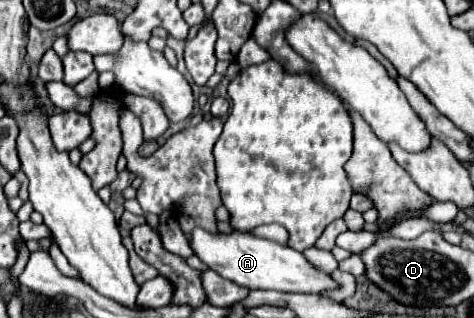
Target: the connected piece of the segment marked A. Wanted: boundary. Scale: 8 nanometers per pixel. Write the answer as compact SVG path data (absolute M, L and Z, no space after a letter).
M194 228L190 238L190 248L194 254L216 274L222 278L236 282L248 290L278 290L278 292L304 292L304 294L320 294L330 288L338 288L338 284L324 272L316 270L302 252L278 244L274 240L266 240L260 236L252 236L250 232L234 230L230 234L224 232L208 232L202 228Z

